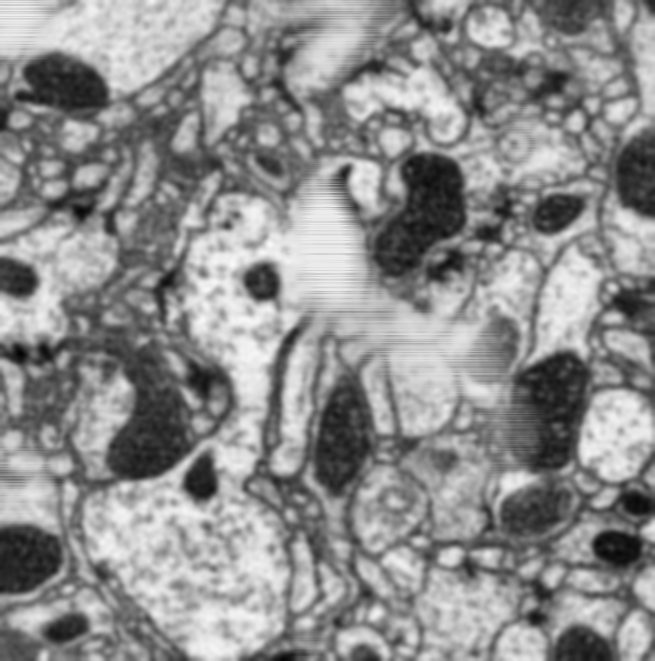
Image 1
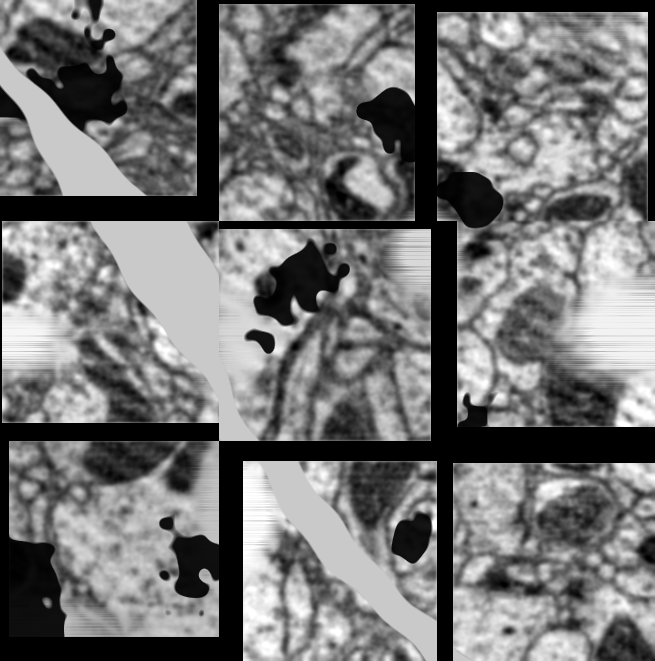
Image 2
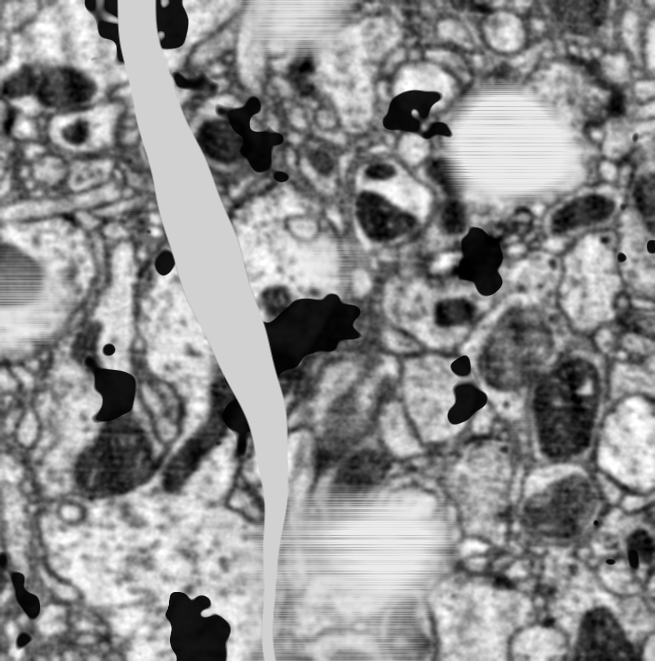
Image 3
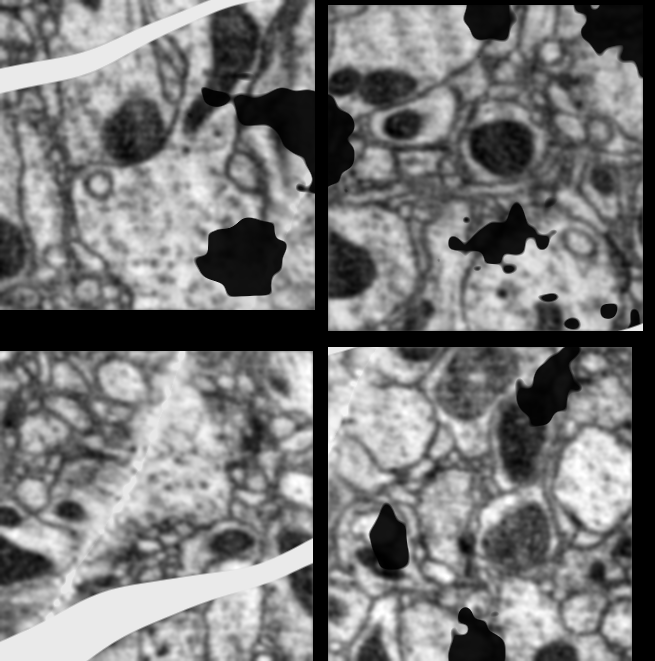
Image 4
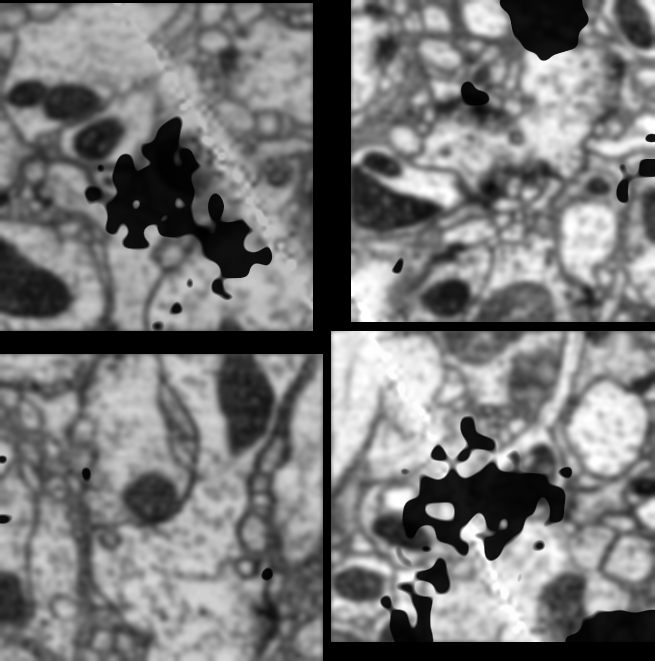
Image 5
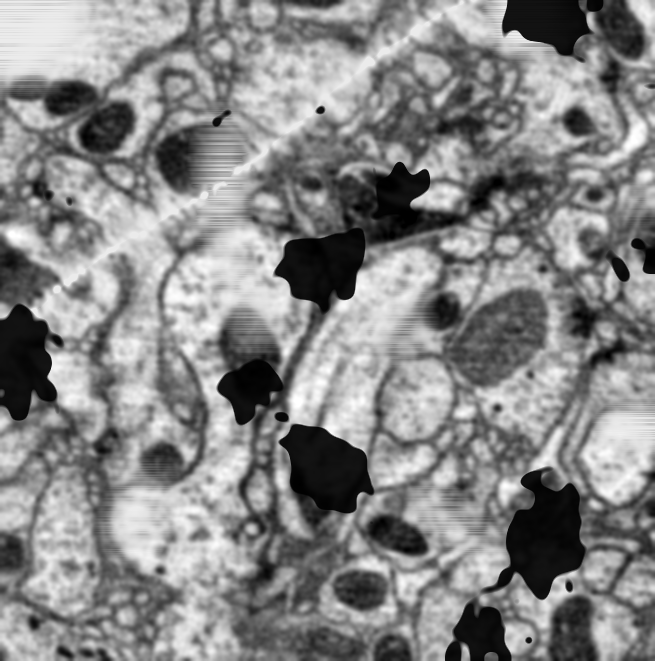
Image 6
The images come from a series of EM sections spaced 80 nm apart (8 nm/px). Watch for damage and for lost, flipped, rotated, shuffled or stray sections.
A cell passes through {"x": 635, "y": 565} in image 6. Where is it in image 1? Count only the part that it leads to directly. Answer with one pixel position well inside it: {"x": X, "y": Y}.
{"x": 649, "y": 586}

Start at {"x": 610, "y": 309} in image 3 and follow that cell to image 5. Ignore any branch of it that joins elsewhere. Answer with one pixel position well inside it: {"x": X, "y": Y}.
{"x": 588, "y": 231}

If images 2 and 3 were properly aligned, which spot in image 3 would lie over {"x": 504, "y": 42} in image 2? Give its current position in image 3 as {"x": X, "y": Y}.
{"x": 509, "y": 46}

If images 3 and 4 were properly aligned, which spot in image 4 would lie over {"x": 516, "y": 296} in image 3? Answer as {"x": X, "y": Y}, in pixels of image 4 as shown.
{"x": 160, "y": 658}

